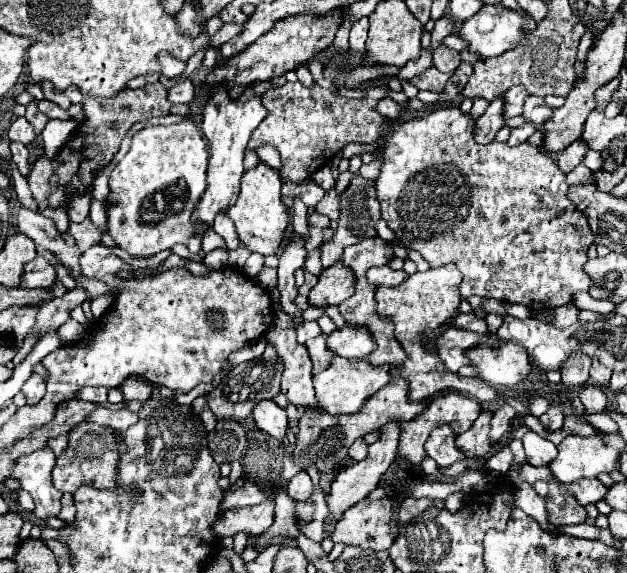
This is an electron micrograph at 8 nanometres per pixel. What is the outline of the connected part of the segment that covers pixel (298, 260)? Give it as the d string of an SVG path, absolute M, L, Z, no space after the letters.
M294 235L292 241L286 245L284 253L280 255L280 265L278 265L278 291L280 291L280 305L286 313L290 313L294 317L294 321L302 323L300 319L300 311L294 305L294 297L298 295L298 291L294 289L294 271L304 267L304 259L306 259L306 249L302 245L302 237Z

